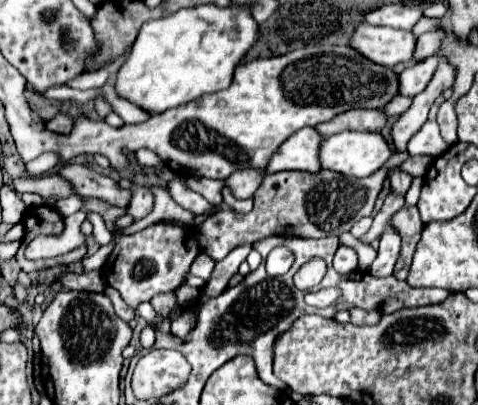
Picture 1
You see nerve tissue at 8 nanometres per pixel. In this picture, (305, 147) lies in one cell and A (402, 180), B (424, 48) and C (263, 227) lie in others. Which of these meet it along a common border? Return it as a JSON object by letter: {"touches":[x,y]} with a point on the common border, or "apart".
{"A":"apart","B":"apart","C":{"touches":[294,170]}}

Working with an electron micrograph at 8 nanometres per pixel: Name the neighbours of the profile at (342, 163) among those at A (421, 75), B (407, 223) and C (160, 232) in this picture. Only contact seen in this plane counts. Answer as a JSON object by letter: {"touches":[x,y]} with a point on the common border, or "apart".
{"A":"apart","B":"apart","C":"apart"}

